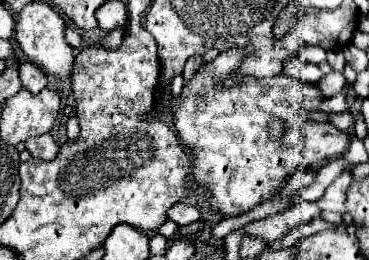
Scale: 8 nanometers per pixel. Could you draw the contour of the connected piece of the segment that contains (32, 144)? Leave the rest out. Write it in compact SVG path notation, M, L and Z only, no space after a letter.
M42 134L42 136L26 140L26 150L32 154L32 158L52 160L58 152L58 144L52 140L50 134Z

